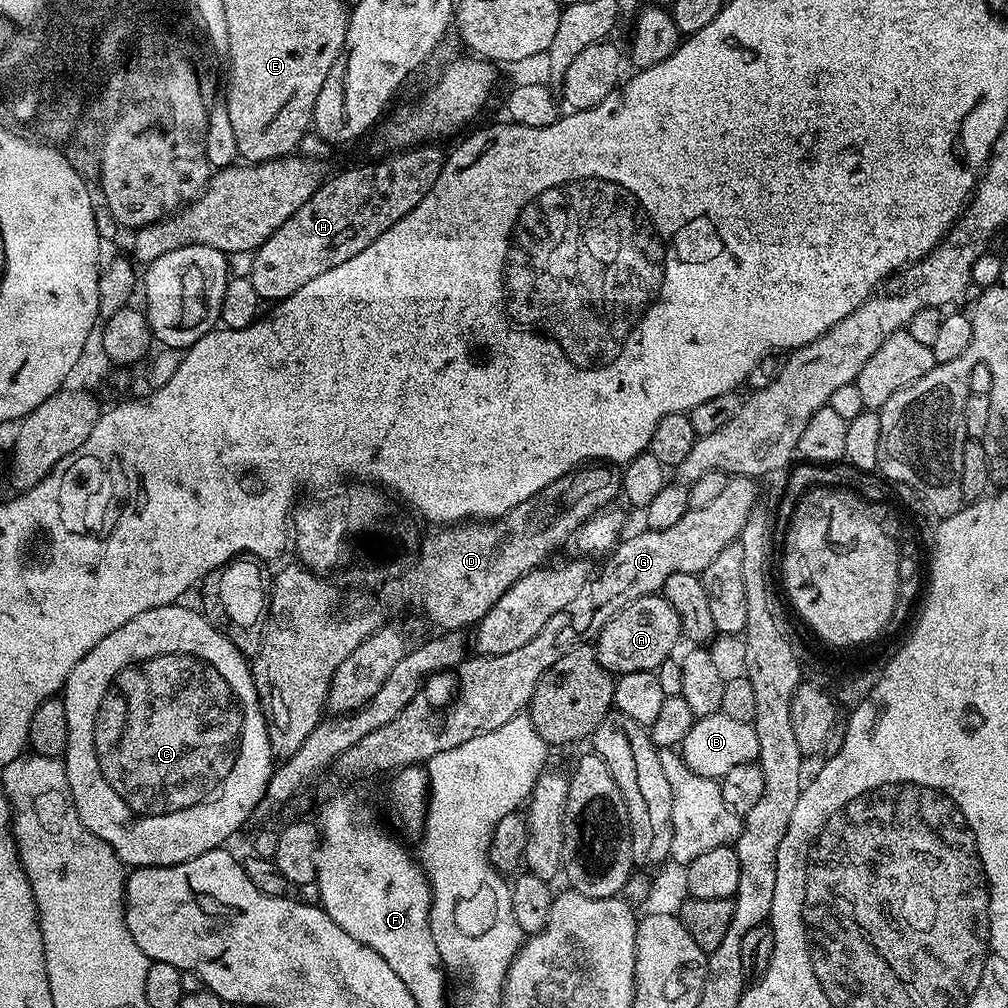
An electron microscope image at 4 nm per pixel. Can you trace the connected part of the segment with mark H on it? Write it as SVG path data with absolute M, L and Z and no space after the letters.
M429 142L423 146L413 146L395 154L388 154L385 160L380 160L377 164L360 164L357 168L348 168L345 172L340 172L337 176L329 175L321 184L320 188L262 246L256 249L251 257L252 269L246 272L249 282L258 290L261 301L279 302L294 294L294 290L302 290L306 282L311 282L313 278L318 278L326 274L326 270L334 270L334 266L342 266L342 262L347 262L349 258L354 258L354 254L362 254L370 242L374 242L394 222L406 218L422 198L438 182L438 174L444 165L445 149L440 149L435 143Z

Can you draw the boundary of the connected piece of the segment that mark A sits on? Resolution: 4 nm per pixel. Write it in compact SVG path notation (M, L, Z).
M653 594L618 610L594 637L594 647L598 662L608 673L625 676L631 672L655 672L675 653L672 651L679 640L682 640L680 619L674 606L663 595Z

